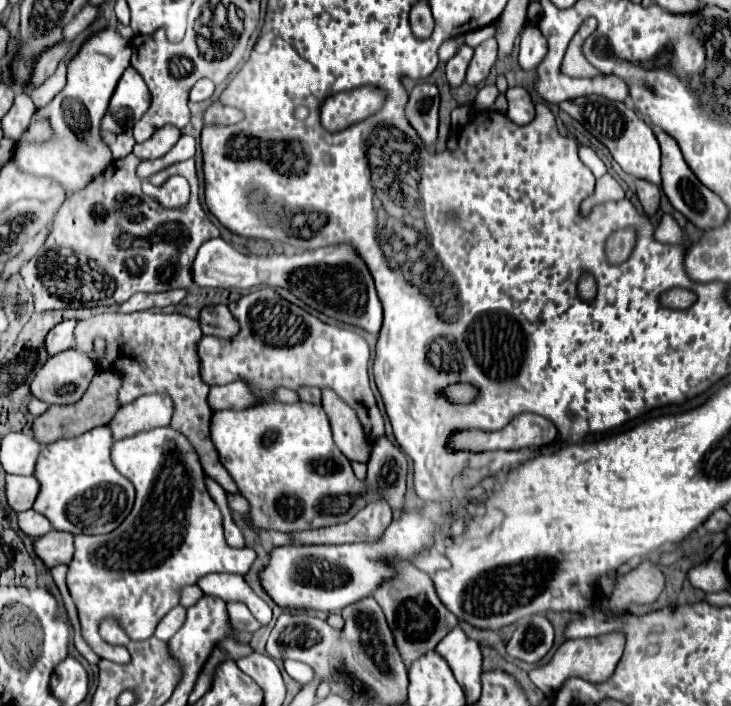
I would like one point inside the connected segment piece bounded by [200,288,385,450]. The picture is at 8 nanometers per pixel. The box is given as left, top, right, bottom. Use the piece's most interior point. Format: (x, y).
(279, 344)

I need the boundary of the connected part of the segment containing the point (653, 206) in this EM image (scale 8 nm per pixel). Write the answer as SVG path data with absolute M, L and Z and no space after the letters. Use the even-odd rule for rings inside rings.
M636 180L636 196L646 210L646 216L652 216L658 210L661 192L656 184L652 184L648 180Z

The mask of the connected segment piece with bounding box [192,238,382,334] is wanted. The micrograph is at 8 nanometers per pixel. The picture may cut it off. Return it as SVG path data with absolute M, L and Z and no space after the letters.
M214 238L200 246L192 266L192 274L194 282L206 288L226 288L226 290L232 288L250 290L252 286L286 288L304 304L330 318L360 326L372 334L378 334L382 326L382 304L374 288L374 278L370 276L370 270L366 268L362 256L358 256L356 248L352 248L350 244L322 246L316 250L298 252L294 256L286 254L254 256L240 254L222 238Z

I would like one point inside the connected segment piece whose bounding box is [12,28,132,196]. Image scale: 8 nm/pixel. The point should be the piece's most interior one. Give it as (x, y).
(76, 153)

